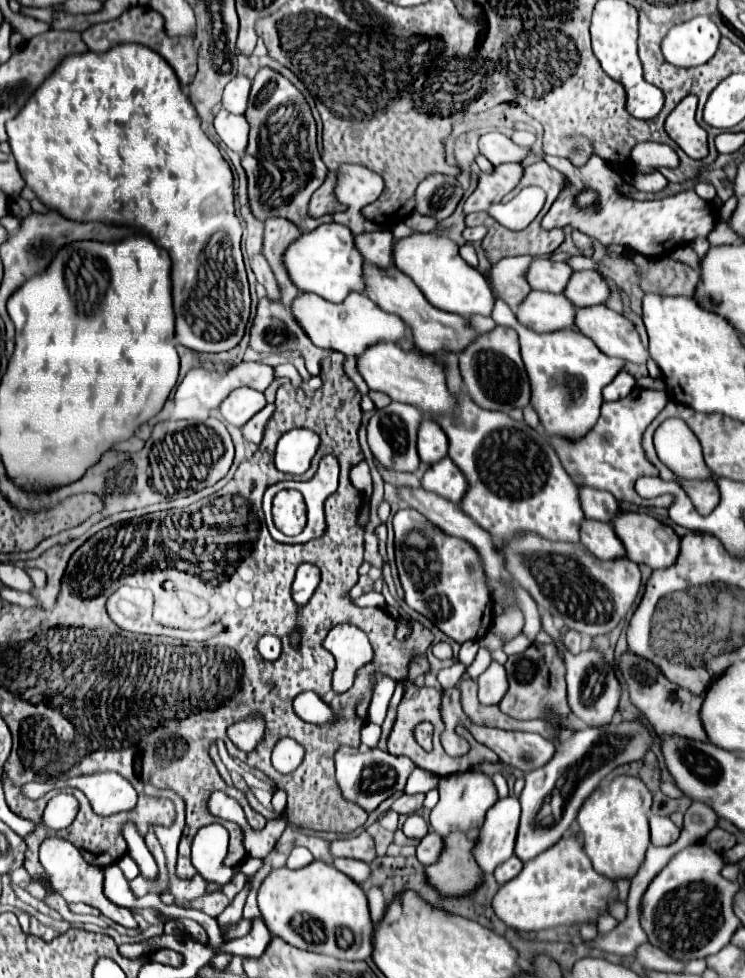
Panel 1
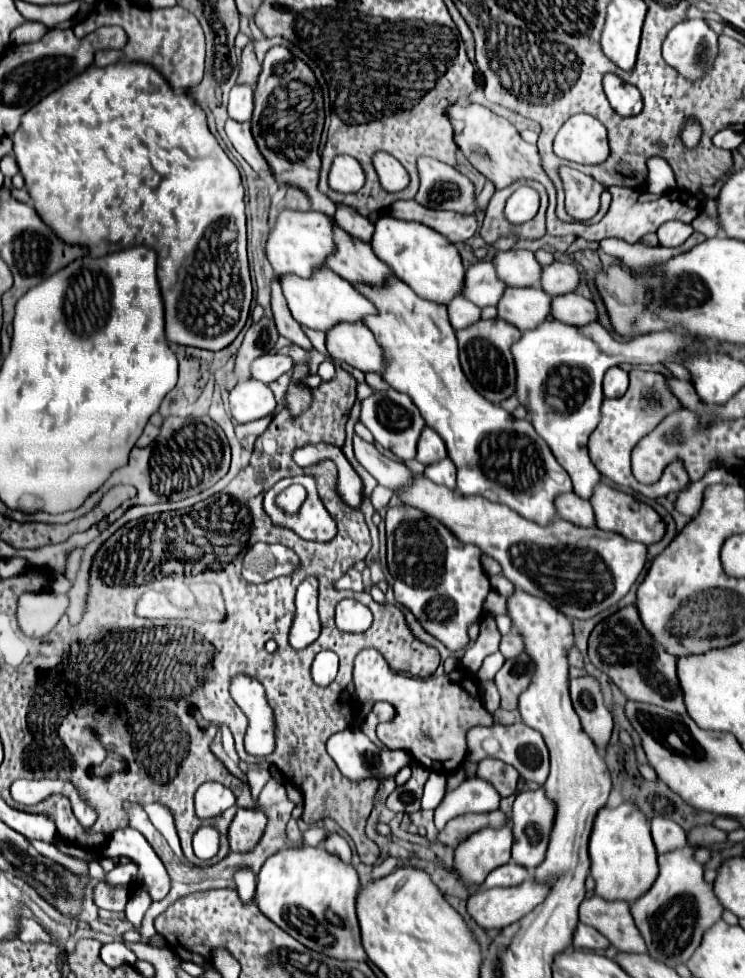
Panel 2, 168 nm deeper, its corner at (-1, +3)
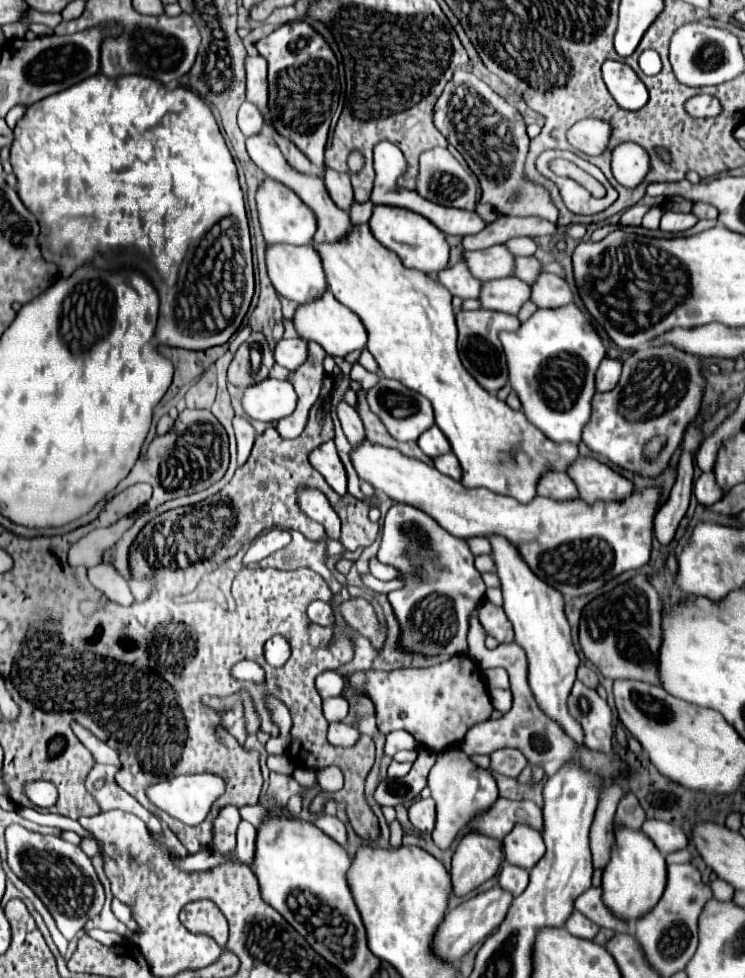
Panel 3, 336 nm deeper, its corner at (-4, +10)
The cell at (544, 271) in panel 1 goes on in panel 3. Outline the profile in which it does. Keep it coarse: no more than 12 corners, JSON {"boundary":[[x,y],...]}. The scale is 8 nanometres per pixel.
{"boundary":[[504,244],[464,252],[480,280],[512,276],[516,256]]}

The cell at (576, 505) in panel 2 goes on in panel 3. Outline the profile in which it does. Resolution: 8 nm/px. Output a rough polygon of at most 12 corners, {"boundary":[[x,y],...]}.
{"boundary":[[546,472],[538,494],[552,500],[580,498],[564,472]]}

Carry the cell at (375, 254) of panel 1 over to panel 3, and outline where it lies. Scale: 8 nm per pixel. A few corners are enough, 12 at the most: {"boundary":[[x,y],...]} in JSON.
{"boundary":[[326,170],[324,184],[342,210],[354,204],[348,174]]}

